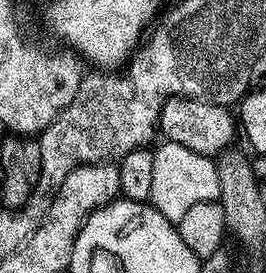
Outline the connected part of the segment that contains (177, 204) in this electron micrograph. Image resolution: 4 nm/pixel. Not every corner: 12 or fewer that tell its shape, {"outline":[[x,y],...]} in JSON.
{"outline":[[167,142],[148,200],[172,224],[220,199],[216,160]]}

